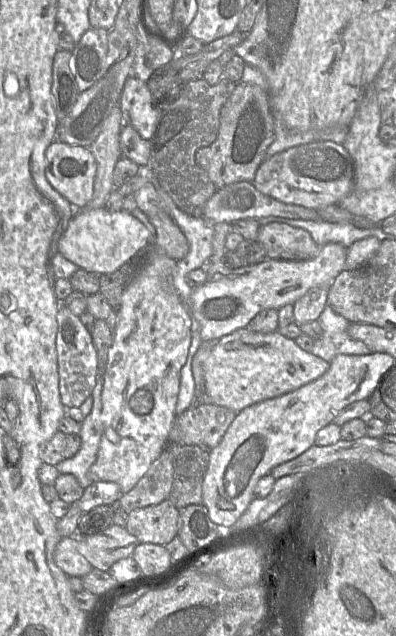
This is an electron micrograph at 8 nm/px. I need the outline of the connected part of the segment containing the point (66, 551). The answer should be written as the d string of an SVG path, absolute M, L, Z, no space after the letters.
M62 537L54 551L56 565L68 577L83 577L93 566L86 559L86 545L69 537Z

